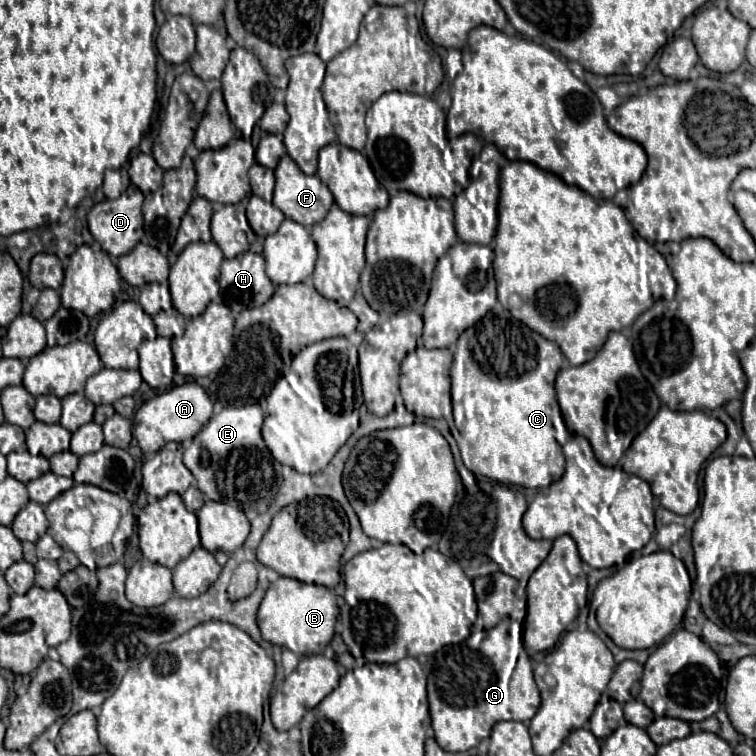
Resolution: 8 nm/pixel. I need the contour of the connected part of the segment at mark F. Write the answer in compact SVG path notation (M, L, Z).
M285 154L279 160L279 166L275 168L275 194L273 194L273 204L291 220L303 224L303 226L313 226L325 218L333 204L333 194L329 188L319 180L319 176L307 176L299 170L299 166Z

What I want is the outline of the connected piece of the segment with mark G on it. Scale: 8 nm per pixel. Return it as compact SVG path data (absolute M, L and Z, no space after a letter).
M526 593L513 600L513 610L503 618L497 626L490 630L471 633L465 642L457 646L445 646L431 658L427 658L425 672L427 672L427 692L429 692L429 712L433 720L435 740L447 752L463 752L475 748L483 738L489 738L493 724L501 721L529 722L535 712L539 710L541 696L539 688L533 680L533 668L529 656L523 645L523 622L527 612Z

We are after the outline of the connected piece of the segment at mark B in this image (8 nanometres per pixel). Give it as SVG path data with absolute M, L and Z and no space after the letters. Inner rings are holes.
M283 576L267 588L265 598L257 612L261 636L267 642L285 646L295 654L323 652L323 648L331 642L335 634L335 618L337 618L337 598L333 590Z

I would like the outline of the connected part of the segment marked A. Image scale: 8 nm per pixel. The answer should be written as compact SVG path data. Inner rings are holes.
M187 382L181 386L171 388L169 392L163 392L151 400L147 400L135 414L133 426L135 426L135 438L139 442L139 448L149 454L161 450L167 442L185 442L199 434L199 430L209 422L213 414L213 402L207 396L207 392L197 382Z

